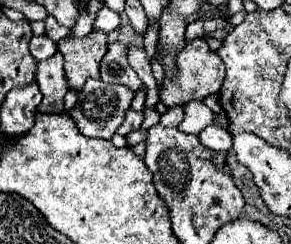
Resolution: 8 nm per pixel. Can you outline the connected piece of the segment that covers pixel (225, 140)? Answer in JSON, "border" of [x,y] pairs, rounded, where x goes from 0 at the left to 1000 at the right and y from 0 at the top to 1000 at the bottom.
{"border":[[[753,512],[704,520],[677,561],[698,602],[718,602],[746,627],[780,627],[794,611],[794,553],[773,529],[759,529]]]}

